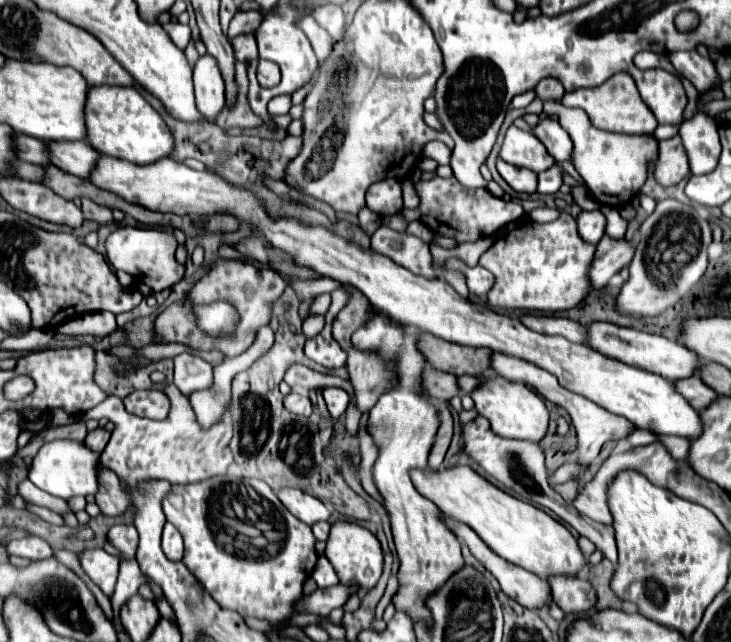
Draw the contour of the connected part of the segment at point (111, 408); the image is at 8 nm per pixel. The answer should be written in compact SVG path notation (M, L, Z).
M167 384L163 392L171 400L171 412L165 420L149 420L133 416L125 410L121 398L107 396L99 406L85 412L85 420L89 418L107 418L115 424L111 440L107 448L101 452L101 464L113 470L131 490L137 490L141 482L151 480L169 480L175 484L191 484L199 480L207 480L211 476L225 474L229 464L233 462L233 454L229 450L229 440L233 436L231 412L225 412L219 424L205 430L199 426L195 412L189 404L189 398L179 392L175 384Z

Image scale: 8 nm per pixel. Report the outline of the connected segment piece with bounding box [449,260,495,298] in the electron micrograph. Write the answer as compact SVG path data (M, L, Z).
M449 260L449 266L453 266L453 268L457 268L457 270L465 272L469 292L473 292L473 294L475 294L475 296L479 296L479 298L487 296L487 292L489 292L489 290L491 290L491 286L495 284L495 280L493 280L491 272L489 272L489 270L485 270L483 266L467 268L467 266L465 266L463 262L459 262L459 260Z

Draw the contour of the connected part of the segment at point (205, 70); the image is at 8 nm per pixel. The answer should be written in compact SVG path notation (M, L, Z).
M205 54L199 58L193 70L193 84L195 84L195 104L209 122L217 122L223 106L225 106L225 84L217 62Z

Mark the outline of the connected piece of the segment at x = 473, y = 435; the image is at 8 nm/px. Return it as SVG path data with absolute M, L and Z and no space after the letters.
M477 416L473 422L463 426L463 442L465 442L465 452L487 472L491 474L499 484L503 484L505 490L509 490L511 494L515 494L521 500L531 500L533 504L545 506L549 510L553 510L561 520L565 520L567 524L571 524L581 536L589 538L597 550L601 550L605 554L605 558L609 558L613 564L617 564L617 542L615 542L615 530L611 526L599 524L595 520L591 520L589 516L583 516L579 512L575 512L573 504L565 502L555 490L553 486L549 486L547 482L547 472L545 472L545 456L539 444L535 442L527 442L527 440L507 440L497 436L489 422L483 416Z

